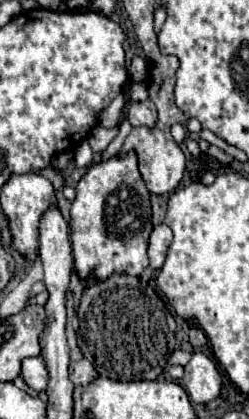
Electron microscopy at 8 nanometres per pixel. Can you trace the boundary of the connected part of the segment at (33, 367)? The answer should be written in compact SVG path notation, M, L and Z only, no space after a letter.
M39 357L25 359L21 363L21 377L35 391L43 391L47 387L47 379L49 379L47 369L45 369L45 365L43 365L43 361Z

